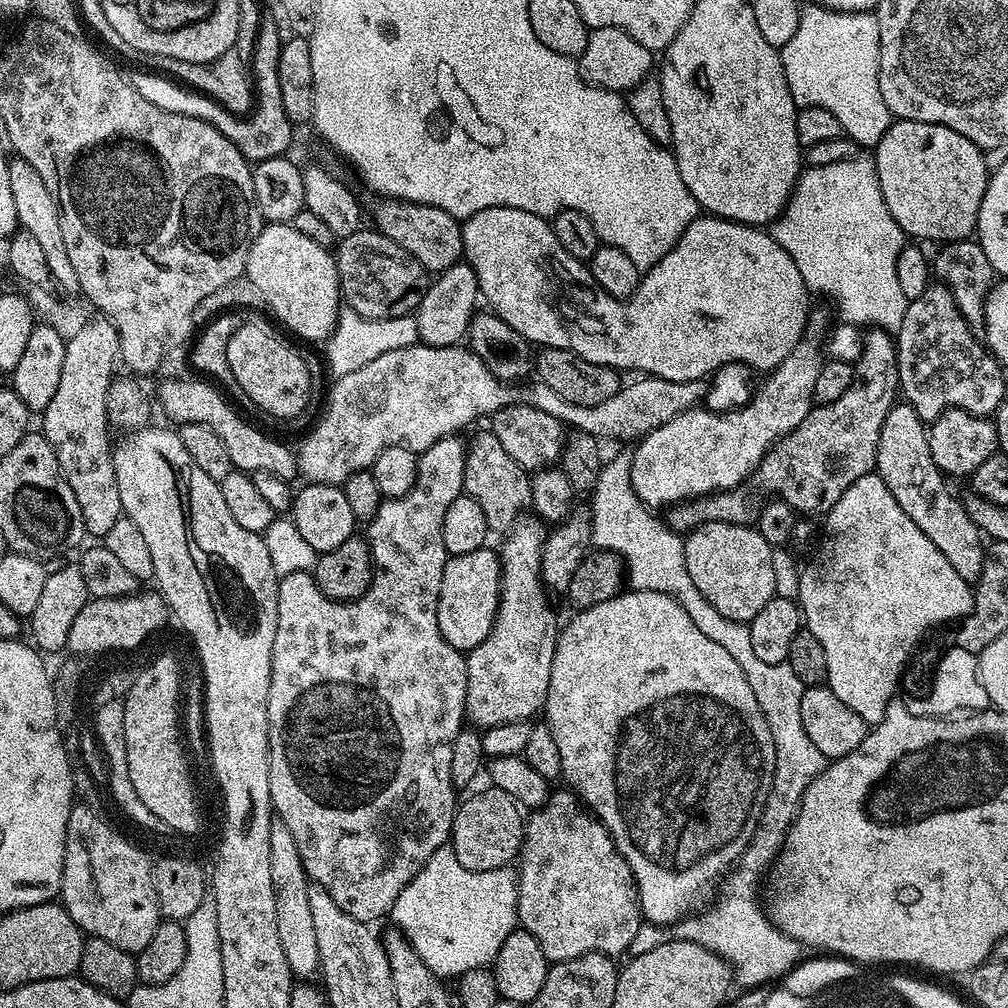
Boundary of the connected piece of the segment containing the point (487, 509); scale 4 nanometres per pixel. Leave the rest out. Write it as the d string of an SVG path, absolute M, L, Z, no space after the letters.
M490 430L480 432L466 444L464 453L464 492L482 506L486 522L493 533L507 533L521 519L522 513L532 502L532 481L529 473L510 454L506 454L502 442Z

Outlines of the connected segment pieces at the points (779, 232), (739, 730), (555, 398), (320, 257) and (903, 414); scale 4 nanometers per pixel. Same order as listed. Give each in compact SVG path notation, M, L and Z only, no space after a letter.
M857 154L842 162L830 162L830 166L805 167L797 176L780 215L772 221L770 235L794 258L794 266L798 266L809 293L822 292L836 303L836 312L843 323L868 330L881 328L889 334L899 332L908 306L898 286L896 263L906 237L890 210L886 210L886 198L882 198L882 186L878 186L876 161L871 155Z
M621 591L620 595L598 606L579 609L568 625L559 629L556 649L550 666L550 686L542 709L554 743L558 746L558 758L562 758L560 774L565 784L594 813L597 820L608 829L617 852L621 852L636 879L640 892L640 911L649 923L672 924L689 911L692 899L711 882L723 877L740 859L760 821L764 803L774 778L774 738L770 726L742 674L742 666L718 642L706 638L698 626L694 626L690 614L673 596L657 592Z
M414 343L410 347L399 347L398 350L386 351L385 354L380 354L378 357L374 358L371 362L366 362L366 365L362 366L362 370L354 370L354 374L346 374L345 376L339 377L335 381L336 385L331 385L330 391L327 393L326 407L323 409L322 415L315 421L314 427L303 437L304 440L300 444L300 452L298 448L298 472L301 477L305 476L303 479L305 481L311 482L313 484L334 484L337 486L343 485L346 478L350 478L350 474L355 472L363 472L369 469L372 465L374 458L382 452L384 448L389 448L391 445L402 445L404 448L408 448L413 452L419 454L424 452L434 442L438 440L445 439L450 435L459 433L456 432L468 424L476 421L478 418L484 416L484 418L491 416L493 413L500 409L504 409L506 406L522 404L526 406L533 406L536 410L540 410L544 414L549 414L550 417L554 417L555 420L559 421L561 425L570 427L575 431L588 433L591 436L595 436L596 439L606 440L638 440L642 437L648 435L660 425L664 425L670 420L670 418L676 416L678 413L687 411L688 408L693 407L696 403L699 403L702 398L702 388L699 383L693 382L680 383L672 382L670 379L659 379L657 376L645 375L636 378L636 381L628 384L625 383L621 385L618 393L614 394L613 397L606 398L603 402L598 402L595 406L575 406L574 403L566 401L564 398L560 398L557 393L550 386L543 383L539 378L531 380L520 380L517 382L507 382L500 380L494 373L489 369L488 366L472 350L465 345L452 345L450 347L430 347L422 343Z
M265 223L248 251L246 277L258 286L265 305L304 340L327 341L340 319L342 297L335 255L312 242L291 223Z
M897 402L886 414L878 434L874 472L882 478L882 482L886 482L890 494L894 494L894 502L906 510L910 522L914 522L914 526L918 526L918 530L922 530L922 534L926 534L926 538L930 538L930 542L942 550L946 562L954 566L954 571L967 584L975 585L982 574L986 551L985 545L980 545L982 533L974 522L970 522L970 514L966 514L963 503L952 497L948 489L949 481L930 454L925 421L918 418L911 403Z

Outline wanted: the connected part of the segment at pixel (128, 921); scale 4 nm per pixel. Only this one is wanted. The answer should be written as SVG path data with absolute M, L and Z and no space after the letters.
M73 803L70 818L66 822L64 869L59 899L81 932L102 938L110 942L110 946L118 946L118 950L139 954L153 938L162 921L152 881L152 865L153 861L148 860L147 854L138 845L119 836L102 817L95 816L86 805Z

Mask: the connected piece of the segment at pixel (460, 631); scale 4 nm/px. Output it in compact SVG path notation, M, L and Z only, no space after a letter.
M485 546L478 550L470 550L470 554L449 556L442 570L442 588L438 590L438 630L442 630L442 638L450 642L459 652L469 653L490 634L492 623L496 617L497 602L500 600L500 558L495 547Z

